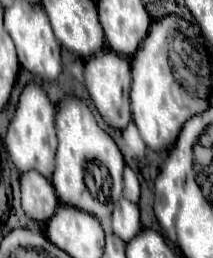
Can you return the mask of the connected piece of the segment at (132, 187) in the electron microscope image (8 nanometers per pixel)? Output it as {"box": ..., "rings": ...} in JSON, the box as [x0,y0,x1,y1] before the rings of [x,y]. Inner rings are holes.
{"box":[124,167,140,203],"rings":[[[130,167],[124,169],[124,197],[132,203],[138,203],[138,197],[140,197],[140,185]]]}

